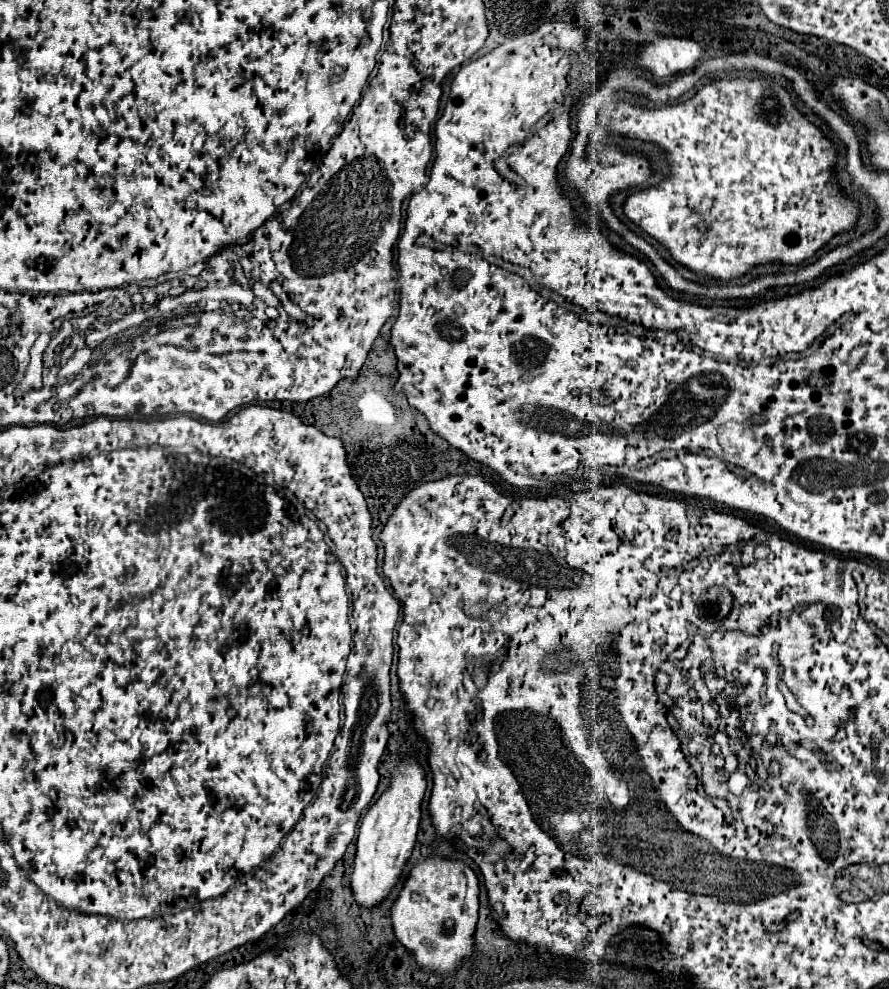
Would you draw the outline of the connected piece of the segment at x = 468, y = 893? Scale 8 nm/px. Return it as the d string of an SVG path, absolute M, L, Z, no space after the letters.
M427 856L419 860L405 878L397 900L391 908L393 930L399 942L415 960L433 970L455 970L463 958L473 952L473 932L479 910L479 880L473 868L461 860Z

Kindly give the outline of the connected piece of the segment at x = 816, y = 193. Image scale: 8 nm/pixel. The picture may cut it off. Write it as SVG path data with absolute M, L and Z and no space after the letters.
M725 78L703 86L687 102L659 110L639 107L629 98L627 104L620 104L622 98L626 101L626 96L618 96L602 105L595 132L601 126L601 118L609 116L608 130L612 136L649 140L665 148L671 160L669 178L655 188L629 196L625 214L665 244L679 264L711 278L733 280L743 276L747 268L769 260L799 264L811 258L837 232L853 228L859 208L853 200L837 194L831 178L835 148L817 126L795 110L791 94L781 84L771 80Z

